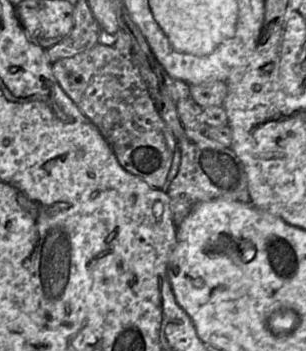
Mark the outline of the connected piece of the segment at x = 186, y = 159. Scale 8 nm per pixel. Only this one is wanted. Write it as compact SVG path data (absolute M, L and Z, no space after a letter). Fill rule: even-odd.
M184 129L183 136L177 140L181 161L176 177L166 186L172 219L179 227L193 208L210 200L228 200L250 204L248 176L240 158L231 147L223 146L206 136L204 132Z

